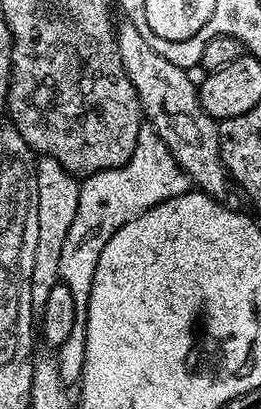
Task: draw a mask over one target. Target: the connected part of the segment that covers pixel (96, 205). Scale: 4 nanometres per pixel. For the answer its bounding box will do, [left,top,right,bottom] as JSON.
[56,125,191,380]

